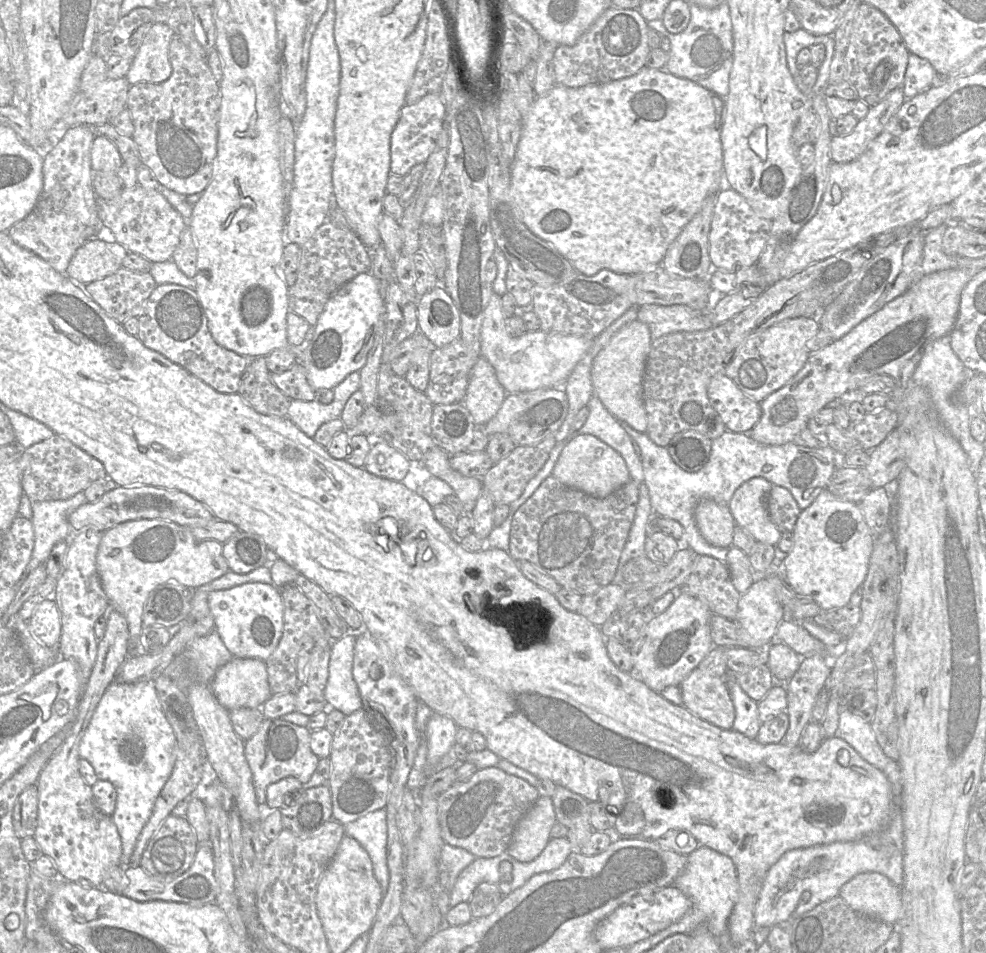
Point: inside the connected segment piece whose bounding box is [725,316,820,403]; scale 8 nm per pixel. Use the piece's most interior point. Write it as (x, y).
(766, 361)

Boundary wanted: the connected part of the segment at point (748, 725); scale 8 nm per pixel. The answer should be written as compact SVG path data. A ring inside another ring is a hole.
M734 674L725 677L726 686L729 690L734 708L735 719L732 726L733 731L742 733L749 739L756 739L761 722L759 720L758 703L753 701L739 686Z

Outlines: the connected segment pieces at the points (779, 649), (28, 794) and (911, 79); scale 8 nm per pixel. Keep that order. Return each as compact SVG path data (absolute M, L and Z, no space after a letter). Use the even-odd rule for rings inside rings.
M783 643L766 648L766 664L777 683L787 683L799 669L802 657Z
M36 784L27 787L17 798L13 812L13 827L18 838L34 835L37 826L38 788Z
M910 53L901 86L903 95L905 99L912 98L938 81L942 81L942 78L926 59Z

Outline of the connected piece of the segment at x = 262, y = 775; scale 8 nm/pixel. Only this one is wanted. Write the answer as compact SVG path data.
M264 718L257 732L245 741L244 753L253 775L256 800L265 805L266 789L271 783L287 776L297 778L302 784L316 772L319 759L310 748L311 731L280 718Z

